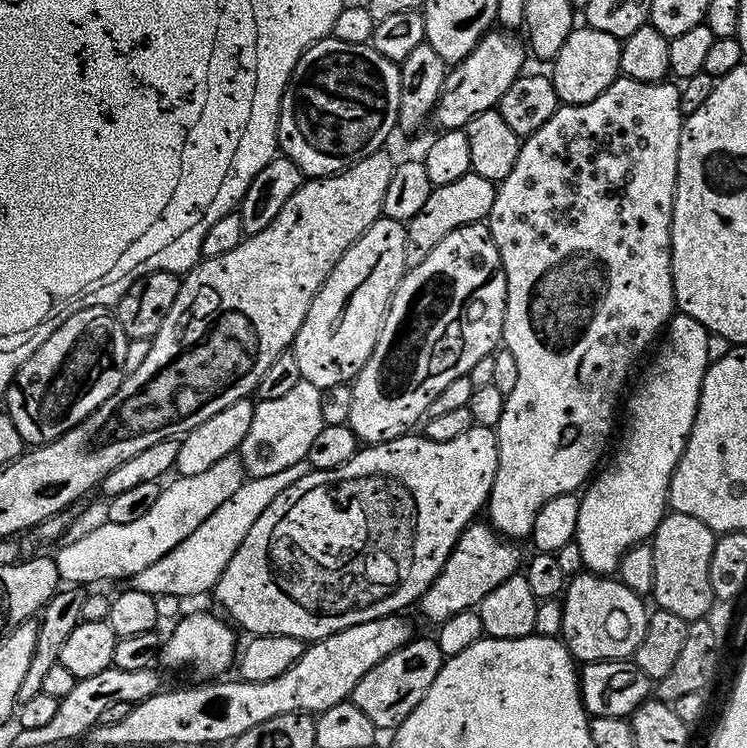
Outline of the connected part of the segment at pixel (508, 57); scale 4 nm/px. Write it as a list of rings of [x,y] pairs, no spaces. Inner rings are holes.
[[[489,30],[466,58],[449,67],[434,113],[435,123],[440,123],[441,129],[464,129],[478,114],[496,108],[502,94],[506,94],[506,90],[510,90],[512,83],[525,71],[525,45],[521,41],[519,44],[512,36],[515,35],[504,30]]]

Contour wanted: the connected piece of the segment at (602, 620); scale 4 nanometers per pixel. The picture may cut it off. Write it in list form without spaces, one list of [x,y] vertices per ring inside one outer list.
[[[585,570],[567,581],[562,603],[562,639],[577,661],[626,660],[635,657],[646,634],[650,608],[619,578]]]

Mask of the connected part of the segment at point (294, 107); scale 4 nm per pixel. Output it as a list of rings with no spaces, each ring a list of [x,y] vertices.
[[[325,38],[311,44],[298,58],[284,87],[278,118],[276,143],[279,151],[304,171],[305,177],[319,178],[341,172],[354,162],[381,151],[391,132],[397,131],[398,82],[400,66],[390,58],[382,58],[371,43],[351,44],[335,38]]]

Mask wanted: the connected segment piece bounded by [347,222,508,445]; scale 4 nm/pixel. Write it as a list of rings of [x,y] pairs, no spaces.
[[[484,222],[467,224],[446,234],[418,266],[407,269],[388,303],[378,342],[356,379],[351,381],[354,402],[350,402],[347,425],[357,441],[365,445],[381,444],[415,429],[412,427],[425,419],[430,402],[438,398],[446,385],[454,382],[454,378],[466,376],[478,358],[493,355],[504,334],[507,297],[506,270],[498,246],[494,246],[494,238]]]

